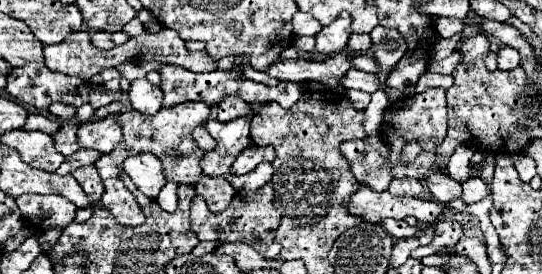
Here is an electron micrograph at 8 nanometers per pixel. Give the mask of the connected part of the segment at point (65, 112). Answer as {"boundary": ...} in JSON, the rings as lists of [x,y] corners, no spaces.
{"boundary":[[[53,104],[53,106],[49,108],[49,112],[51,112],[53,116],[57,116],[57,118],[61,118],[61,120],[71,120],[71,118],[75,116],[77,108],[65,106],[65,104]]]}

